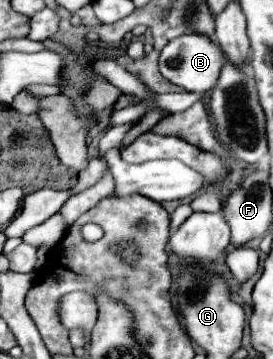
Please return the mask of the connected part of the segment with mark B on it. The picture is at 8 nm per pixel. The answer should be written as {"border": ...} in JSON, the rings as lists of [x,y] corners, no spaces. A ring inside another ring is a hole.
{"border":[[[181,35],[181,37],[169,41],[161,49],[159,71],[165,79],[169,79],[171,83],[183,87],[185,91],[207,93],[215,87],[225,63],[227,63],[227,57],[225,57],[223,49],[211,37],[207,37],[207,35]]]}

